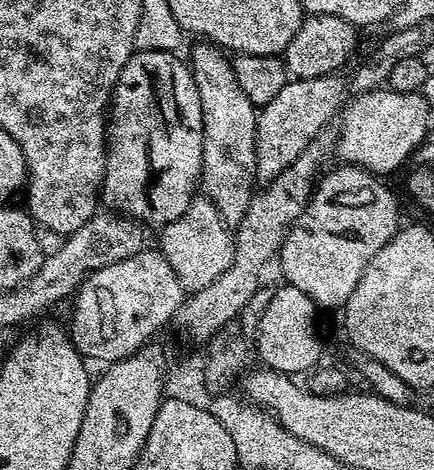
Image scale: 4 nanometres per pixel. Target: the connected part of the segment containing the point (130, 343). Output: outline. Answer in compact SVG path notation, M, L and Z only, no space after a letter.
M139 251L133 257L125 257L125 261L117 261L113 265L105 265L105 269L97 269L80 285L73 296L75 308L71 311L71 327L69 326L71 344L88 360L100 359L100 364L103 365L115 363L148 346L154 340L151 338L154 337L155 330L163 326L166 328L170 324L184 298L185 289L173 269L169 269L169 261L165 261L162 251Z

